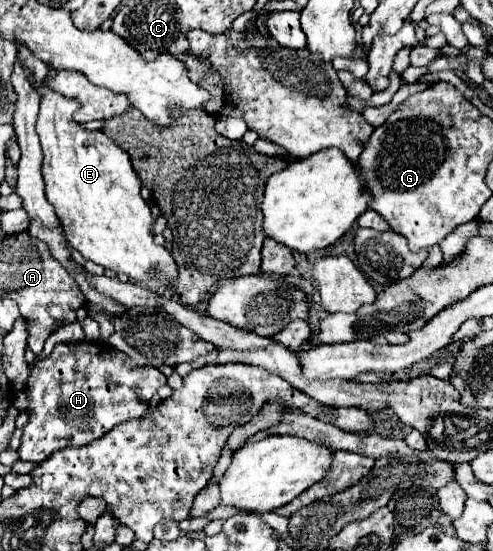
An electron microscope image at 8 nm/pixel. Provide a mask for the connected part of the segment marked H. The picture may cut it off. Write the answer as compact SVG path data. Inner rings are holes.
M107 342L57 344L49 356L37 360L29 370L25 386L29 422L23 426L21 446L17 450L19 460L39 464L55 450L93 442L113 426L143 416L165 380L157 368L135 366L131 358L119 354L119 350L111 350Z

